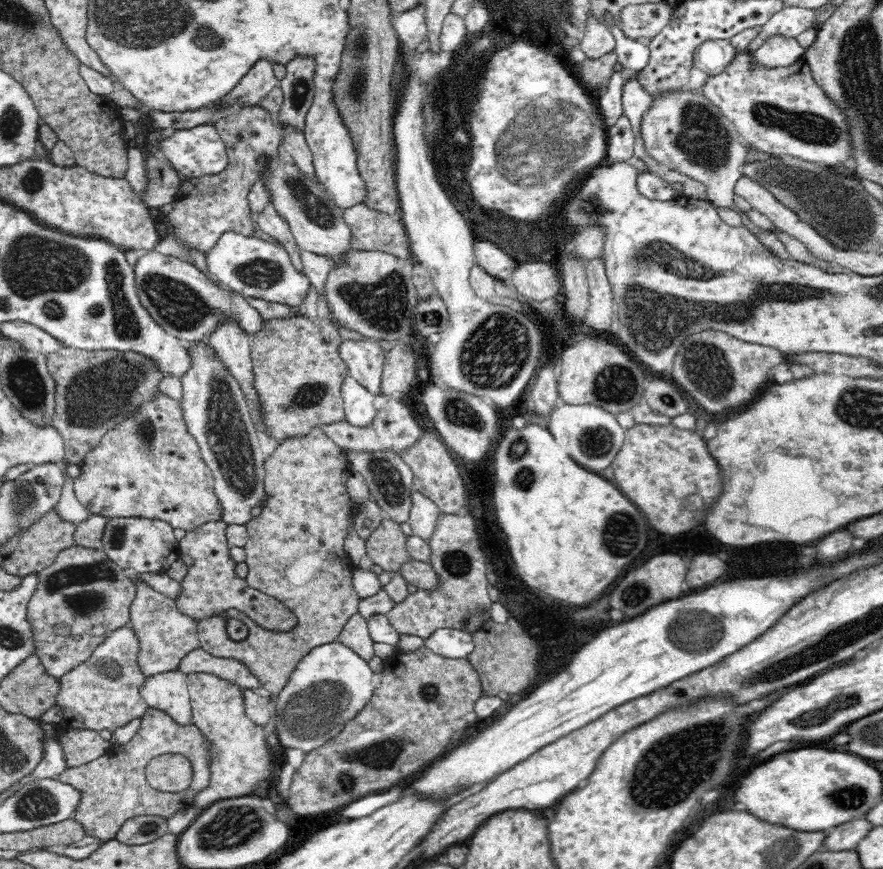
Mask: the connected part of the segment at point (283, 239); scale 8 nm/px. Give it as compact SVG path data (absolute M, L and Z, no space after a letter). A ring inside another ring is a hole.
M270 193L270 196L271 198L268 204L266 204L266 208L258 213L256 223L258 223L260 230L262 230L264 234L267 234L270 238L274 238L274 240L278 240L278 242L282 243L284 249L292 256L294 266L298 270L302 270L300 255L297 255L300 248L292 234L288 221L286 221L286 219L284 219L284 217L276 210L276 207L273 206L273 194Z

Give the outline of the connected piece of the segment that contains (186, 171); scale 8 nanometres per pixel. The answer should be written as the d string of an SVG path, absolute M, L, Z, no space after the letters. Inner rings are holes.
M207 120L204 124L184 130L175 130L173 134L161 141L165 157L185 178L203 177L222 172L229 163L227 148L214 123Z

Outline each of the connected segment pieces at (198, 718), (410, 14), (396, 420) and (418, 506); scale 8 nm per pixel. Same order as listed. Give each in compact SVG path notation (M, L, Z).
M190 673L187 675L192 720L204 737L210 755L210 782L196 793L193 806L201 811L212 803L252 794L260 780L270 778L274 763L266 741L267 728L256 724L245 713L241 686L215 674Z
M420 3L418 8L400 14L400 18L393 20L393 27L397 37L402 42L402 47L415 50L427 38L425 24L425 7Z
M390 398L383 407L377 410L374 424L370 424L368 427L356 427L344 420L322 425L320 428L343 450L368 452L393 451L396 454L401 454L402 451L409 448L408 446L416 443L424 432L424 428L418 424L410 408L398 398Z
M413 493L412 508L407 523L411 526L413 534L428 541L435 531L440 509L426 496Z

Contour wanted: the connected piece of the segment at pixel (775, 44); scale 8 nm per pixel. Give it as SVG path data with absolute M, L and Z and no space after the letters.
M772 34L764 40L762 46L753 52L753 58L767 66L790 66L794 60L805 56L805 50L796 41L794 36Z

